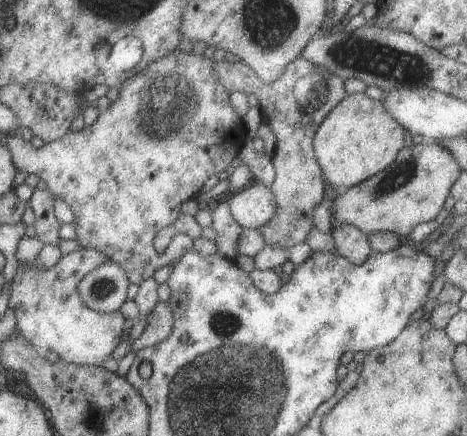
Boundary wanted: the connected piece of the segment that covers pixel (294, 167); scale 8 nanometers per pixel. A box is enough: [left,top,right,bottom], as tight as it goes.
[214,57,346,250]

